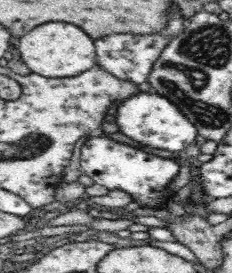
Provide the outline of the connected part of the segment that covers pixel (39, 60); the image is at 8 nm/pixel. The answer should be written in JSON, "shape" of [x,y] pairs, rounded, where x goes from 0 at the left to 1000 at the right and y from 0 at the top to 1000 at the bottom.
{"shape":[[[194,84],[142,114],[125,114],[108,136],[82,143],[82,194],[95,223],[134,253],[138,267],[207,282],[211,289],[263,282],[332,282],[332,271],[401,245],[409,179],[401,143],[358,121],[341,99],[297,84]]]}

